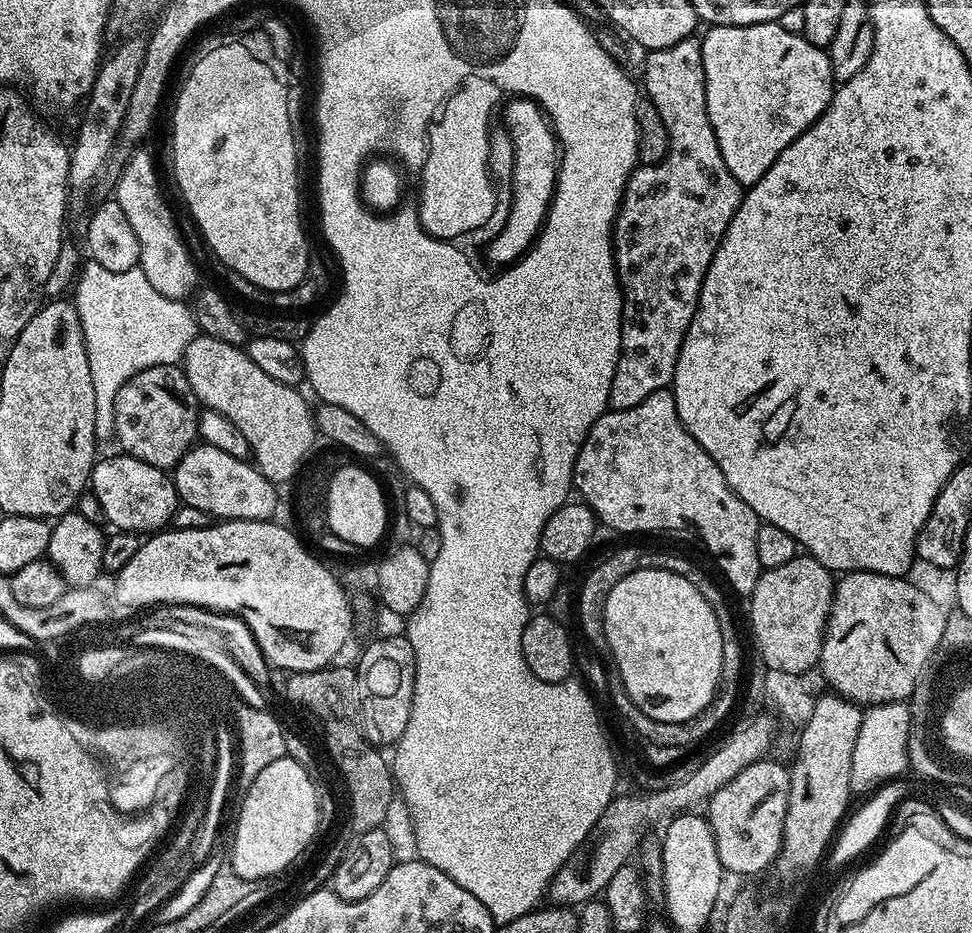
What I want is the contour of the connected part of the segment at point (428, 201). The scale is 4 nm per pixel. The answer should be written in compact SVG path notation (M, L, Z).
M470 70L468 77L459 82L460 89L445 102L436 125L428 132L428 157L424 160L424 169L418 172L422 226L434 238L449 242L459 241L459 236L468 236L487 224L492 234L510 230L512 208L516 208L516 136L512 136L512 124L508 124L508 108L512 108L512 104L532 104L532 108L540 112L540 118L546 118L544 128L548 128L548 136L552 136L557 153L566 150L560 137L560 124L556 124L552 108L548 108L540 96L506 92L496 82L496 76L486 76L486 73L475 70Z

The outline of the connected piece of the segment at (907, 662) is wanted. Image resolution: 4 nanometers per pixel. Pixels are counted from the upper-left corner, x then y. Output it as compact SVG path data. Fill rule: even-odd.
M846 572L836 580L832 609L824 628L824 641L818 661L818 672L824 675L835 695L853 704L898 704L909 699L920 672L927 666L942 640L946 612L936 601L916 589L904 578L873 572Z

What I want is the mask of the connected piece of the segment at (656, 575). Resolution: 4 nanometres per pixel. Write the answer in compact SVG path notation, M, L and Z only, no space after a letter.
M651 566L637 567L609 592L604 614L607 651L612 652L615 671L625 684L638 710L658 722L686 722L697 716L712 701L720 685L722 634L718 618L693 584L673 572Z

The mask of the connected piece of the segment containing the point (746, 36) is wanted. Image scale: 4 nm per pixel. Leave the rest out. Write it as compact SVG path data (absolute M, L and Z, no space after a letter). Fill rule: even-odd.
M779 22L750 26L717 24L707 31L700 45L710 126L716 131L718 150L722 150L726 170L734 174L740 185L751 186L774 166L778 154L782 154L794 138L804 133L827 110L834 91L832 63L825 49L814 46L799 32L782 30Z

